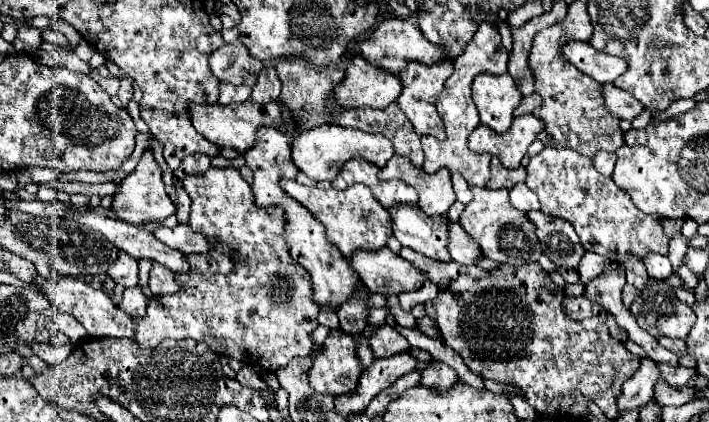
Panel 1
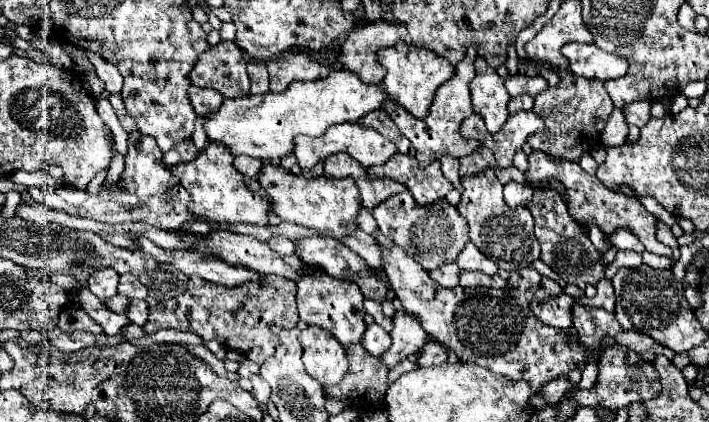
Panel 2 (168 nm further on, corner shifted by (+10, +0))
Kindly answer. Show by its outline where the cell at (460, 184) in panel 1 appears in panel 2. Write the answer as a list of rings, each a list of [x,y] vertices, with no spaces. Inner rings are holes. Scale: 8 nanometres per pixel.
[[[449,155],[441,157],[439,161],[441,161],[441,169],[443,169],[445,177],[447,177],[447,179],[453,183],[453,187],[455,187],[457,191],[463,191],[461,177],[459,177],[459,173],[457,173],[457,169],[459,169],[459,161],[457,161],[455,157],[449,157]]]

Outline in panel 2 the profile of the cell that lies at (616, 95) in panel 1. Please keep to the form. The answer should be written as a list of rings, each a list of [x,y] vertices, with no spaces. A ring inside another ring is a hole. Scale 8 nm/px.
[[[637,101],[633,105],[627,105],[623,109],[623,113],[625,113],[625,119],[629,125],[643,127],[651,119],[651,103],[649,101]]]

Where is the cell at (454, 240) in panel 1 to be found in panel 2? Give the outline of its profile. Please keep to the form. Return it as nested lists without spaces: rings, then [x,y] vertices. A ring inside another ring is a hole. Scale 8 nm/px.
[[[473,243],[467,245],[467,247],[459,253],[457,265],[459,265],[461,269],[465,269],[465,271],[481,271],[481,273],[485,273],[485,275],[489,275],[489,277],[497,275],[497,271],[499,271],[499,267],[497,267],[493,261],[489,261]]]

